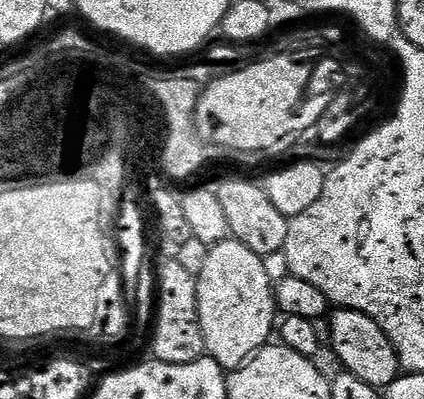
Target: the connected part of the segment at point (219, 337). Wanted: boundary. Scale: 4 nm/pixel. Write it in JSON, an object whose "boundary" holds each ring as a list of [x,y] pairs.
{"boundary":[[[231,237],[211,244],[206,265],[202,265],[202,273],[196,276],[196,296],[207,358],[218,361],[225,372],[238,370],[253,355],[269,346],[271,339],[268,338],[271,335],[273,338],[278,323],[278,308],[274,284],[266,277],[261,255]]]}

